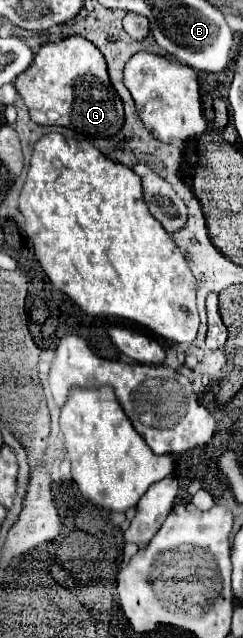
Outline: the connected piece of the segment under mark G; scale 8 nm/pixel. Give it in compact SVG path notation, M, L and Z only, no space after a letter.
M70 36L58 44L54 44L54 42L44 44L36 52L32 66L16 78L16 88L18 88L24 104L30 110L32 122L36 122L36 124L64 126L64 128L70 128L74 132L84 134L88 140L112 138L124 126L124 106L122 106L122 100L116 94L114 86L110 84L106 60L104 60L102 52L82 36Z

